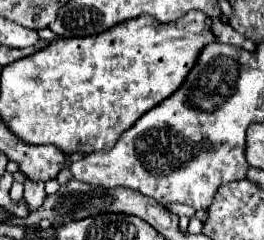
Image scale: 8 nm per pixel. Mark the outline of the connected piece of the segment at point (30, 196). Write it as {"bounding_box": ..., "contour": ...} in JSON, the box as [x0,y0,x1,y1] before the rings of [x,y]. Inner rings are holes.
{"bounding_box":[25,180,47,212],"contour":[[[25,180],[25,202],[27,202],[27,210],[29,210],[29,212],[41,208],[45,198],[47,198],[47,194],[45,194],[43,182],[37,182],[37,184],[35,184],[35,182]]]}

